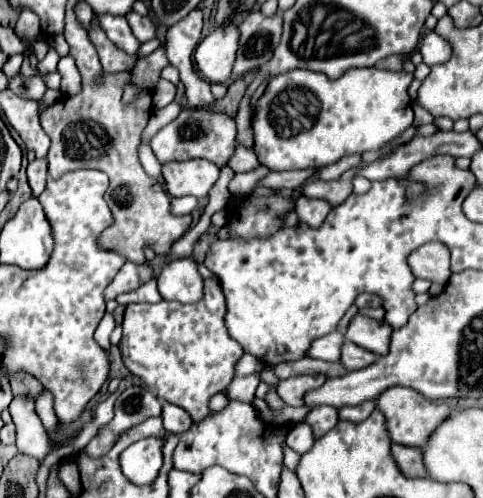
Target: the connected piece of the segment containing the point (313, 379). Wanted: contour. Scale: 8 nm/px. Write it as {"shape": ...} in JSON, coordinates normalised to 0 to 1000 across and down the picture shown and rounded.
{"shape":[[[625,751],[625,755],[582,763],[571,787],[592,813],[625,817],[627,809],[605,809],[605,801],[623,801],[636,785],[654,779],[654,775],[667,775],[675,763],[679,763],[675,751]]]}

